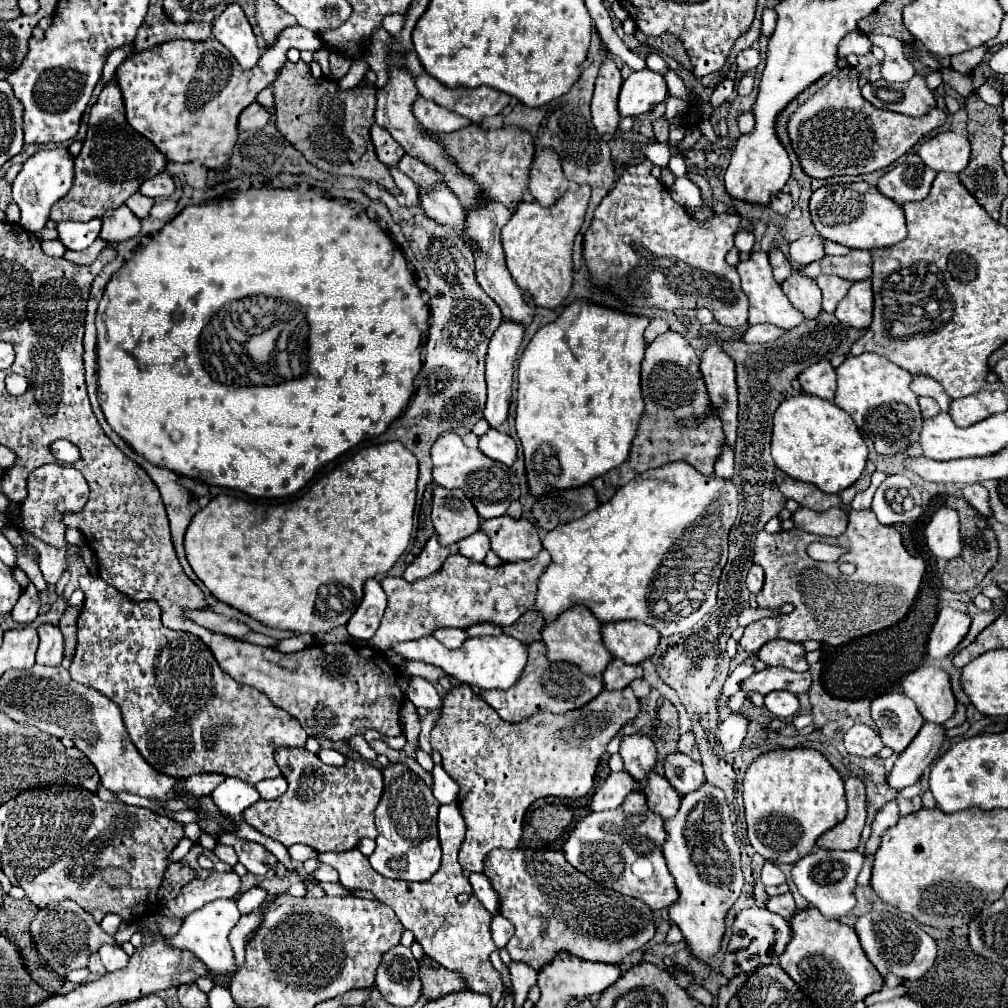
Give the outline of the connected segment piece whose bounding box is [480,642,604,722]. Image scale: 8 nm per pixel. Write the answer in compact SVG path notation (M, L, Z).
M534 642L528 646L528 664L520 676L520 680L510 690L486 690L480 692L480 696L500 714L506 722L524 722L536 712L570 712L576 708L582 708L586 702L596 698L604 686L602 678L586 676L578 666L564 664L564 662L550 662L546 654L544 642Z

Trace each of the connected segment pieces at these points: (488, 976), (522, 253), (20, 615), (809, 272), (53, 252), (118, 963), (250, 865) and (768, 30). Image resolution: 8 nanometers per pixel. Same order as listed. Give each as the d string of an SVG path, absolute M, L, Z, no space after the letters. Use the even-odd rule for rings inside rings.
M456 802L440 806L437 822L442 860L438 872L426 882L390 880L380 876L358 848L350 852L324 852L324 854L318 854L318 860L336 868L340 874L340 882L346 888L368 890L380 902L388 904L396 912L404 928L416 936L416 942L420 942L426 956L430 956L434 962L438 962L440 966L452 972L460 972L468 984L468 990L490 994L492 1004L498 1004L498 1000L502 998L502 978L500 978L500 972L490 962L490 954L496 950L496 944L490 932L492 914L474 896L472 886L468 878L462 874L462 866L458 862L458 850L464 842L466 822ZM460 894L468 894L466 904L460 904L456 900Z
M590 186L568 190L558 204L542 208L536 200L520 202L512 218L502 228L506 266L516 284L534 296L536 306L560 306L572 288L572 242L578 234L590 200Z
M30 584L26 586L26 590L22 592L22 596L18 598L16 606L12 608L12 618L20 624L30 624L36 616L38 616L38 610L40 610L40 600L38 600L38 592L36 592L36 586Z
M852 250L848 256L824 256L802 268L802 272L810 278L818 278L820 274L836 274L850 282L866 280L872 276L872 258L868 250Z
M58 240L44 241L41 243L41 248L46 256L56 256L56 258L64 256L66 252L66 248Z
M104 944L100 950L100 956L102 956L102 964L108 972L114 972L114 970L122 970L126 964L128 964L128 954L120 948L120 946L110 946L110 944Z
M224 834L220 838L220 842L222 844L230 844L236 850L236 854L238 854L238 862L242 862L246 866L246 870L256 874L256 876L266 876L278 864L276 856L272 852L268 852L258 842L248 842L248 840L236 838L232 834Z
M764 8L764 12L762 12L762 36L770 38L772 32L774 32L774 26L776 26L774 8Z

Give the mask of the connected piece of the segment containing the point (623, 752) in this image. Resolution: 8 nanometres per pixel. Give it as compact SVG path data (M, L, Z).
M642 734L624 736L620 746L620 756L624 760L624 770L644 788L648 774L654 772L658 764L658 750L652 738Z

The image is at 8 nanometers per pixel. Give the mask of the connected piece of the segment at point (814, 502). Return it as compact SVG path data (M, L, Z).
M774 470L776 472L776 486L782 490L782 494L786 498L792 498L796 500L800 506L804 508L810 508L810 510L828 510L832 506L840 506L840 508L848 508L842 504L842 500L838 498L838 494L826 494L822 492L820 488L812 486L812 484L806 484L806 482L800 482L800 480L794 480L790 478L788 474L784 474L782 470Z

